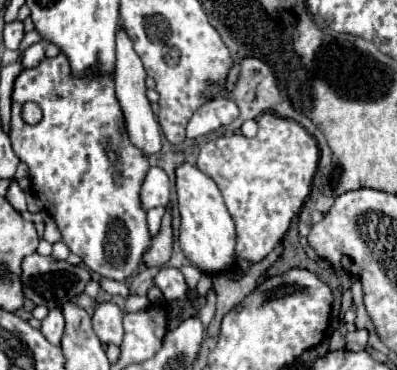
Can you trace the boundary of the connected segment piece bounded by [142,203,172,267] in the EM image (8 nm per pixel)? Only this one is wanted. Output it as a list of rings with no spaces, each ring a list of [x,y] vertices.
[[[166,205],[166,213],[162,217],[160,231],[152,237],[150,249],[142,257],[144,267],[162,267],[168,263],[172,255],[172,205]]]

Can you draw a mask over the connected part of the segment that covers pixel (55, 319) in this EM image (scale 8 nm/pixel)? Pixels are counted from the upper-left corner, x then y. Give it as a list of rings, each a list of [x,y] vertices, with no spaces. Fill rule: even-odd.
[[[60,307],[50,309],[50,313],[46,315],[46,319],[42,321],[40,331],[44,333],[44,337],[46,337],[50,343],[60,345],[60,339],[62,339],[62,333],[64,333],[64,317],[62,317]]]

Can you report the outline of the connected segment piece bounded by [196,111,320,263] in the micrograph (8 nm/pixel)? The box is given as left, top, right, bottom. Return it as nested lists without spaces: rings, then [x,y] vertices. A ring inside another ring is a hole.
[[[266,111],[258,119],[258,135],[254,139],[248,139],[240,133],[228,133],[200,147],[196,165],[202,173],[206,173],[218,185],[218,189],[222,191],[224,203],[228,207],[228,213],[236,223],[236,237],[238,237],[236,257],[238,259],[248,259],[252,263],[258,263],[282,241],[284,233],[290,227],[292,217],[302,209],[310,193],[310,185],[318,169],[318,159],[320,159],[320,149],[316,139],[294,119],[280,117],[272,111]]]

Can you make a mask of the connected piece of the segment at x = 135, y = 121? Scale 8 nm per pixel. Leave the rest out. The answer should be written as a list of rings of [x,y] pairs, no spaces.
[[[120,25],[116,29],[116,67],[114,67],[114,81],[116,81],[116,95],[120,101],[120,107],[124,111],[126,117],[126,131],[130,141],[140,147],[146,155],[158,153],[162,147],[162,135],[160,135],[160,127],[158,121],[154,119],[154,113],[150,109],[150,101],[146,97],[146,71],[142,65],[142,59],[138,57],[138,53],[132,47],[132,39],[128,37],[126,29]]]

